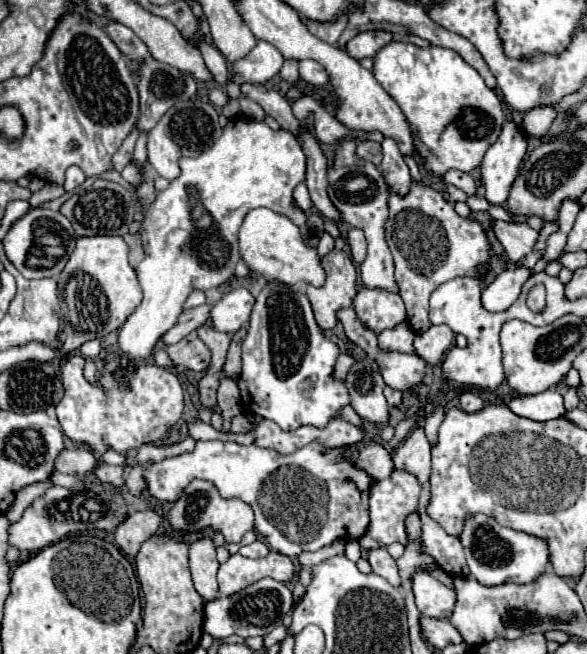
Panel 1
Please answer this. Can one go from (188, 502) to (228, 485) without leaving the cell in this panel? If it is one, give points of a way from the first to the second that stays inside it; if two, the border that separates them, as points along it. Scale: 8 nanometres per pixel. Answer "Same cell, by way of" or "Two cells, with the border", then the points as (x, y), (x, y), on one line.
Two cells, with the border (173, 503), (180, 498), (184, 488), (190, 482), (197, 479), (212, 482), (219, 490), (222, 498), (241, 501)

